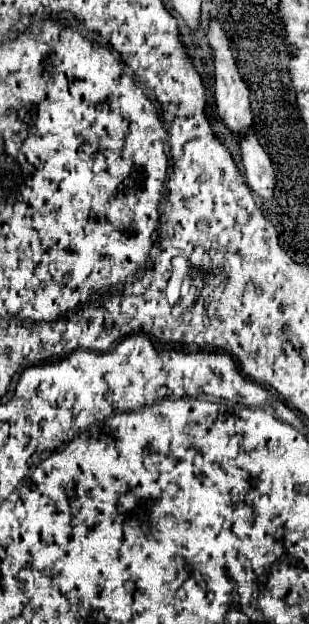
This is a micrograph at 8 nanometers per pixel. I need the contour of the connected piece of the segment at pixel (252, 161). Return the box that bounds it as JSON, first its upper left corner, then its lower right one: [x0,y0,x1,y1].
[240,129,274,199]

